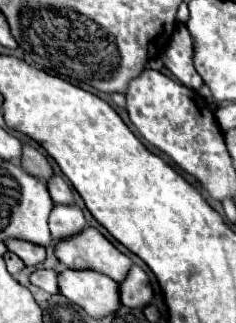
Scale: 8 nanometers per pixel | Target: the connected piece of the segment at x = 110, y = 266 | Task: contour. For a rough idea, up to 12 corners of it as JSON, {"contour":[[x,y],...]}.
{"contour":[[97,229],[57,245],[69,269],[93,269],[121,283],[133,261]]}

